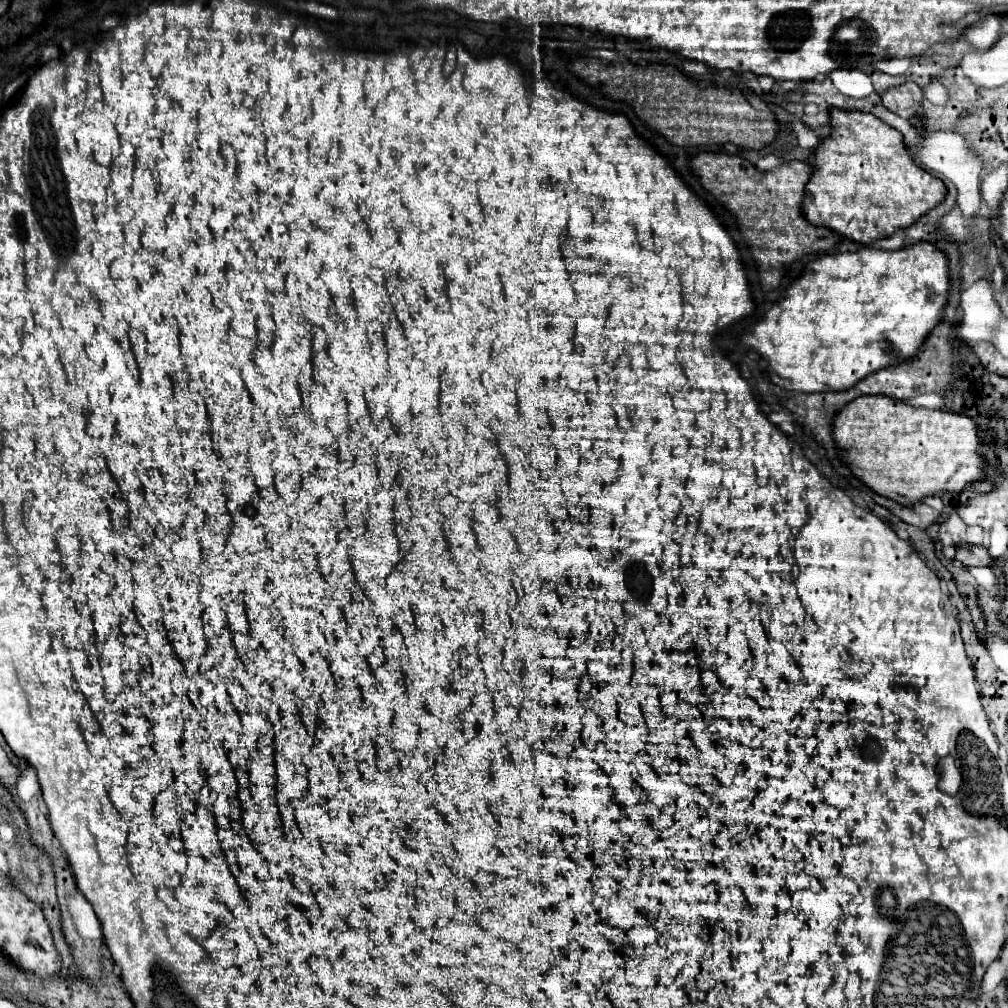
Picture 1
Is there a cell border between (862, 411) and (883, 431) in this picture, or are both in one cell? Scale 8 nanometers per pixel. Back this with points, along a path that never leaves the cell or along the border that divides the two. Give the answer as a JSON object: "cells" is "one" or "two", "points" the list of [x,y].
{"cells":"one","points":[[876,419]]}

